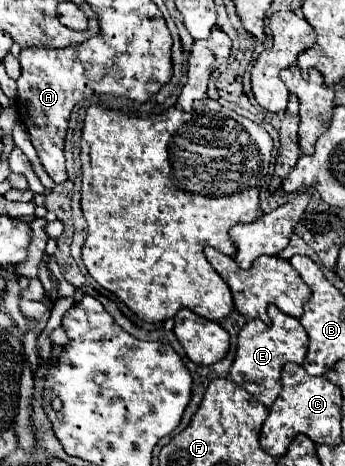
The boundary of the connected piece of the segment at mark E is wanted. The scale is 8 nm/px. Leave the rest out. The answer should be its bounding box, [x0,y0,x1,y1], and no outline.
[229,306,307,406]

